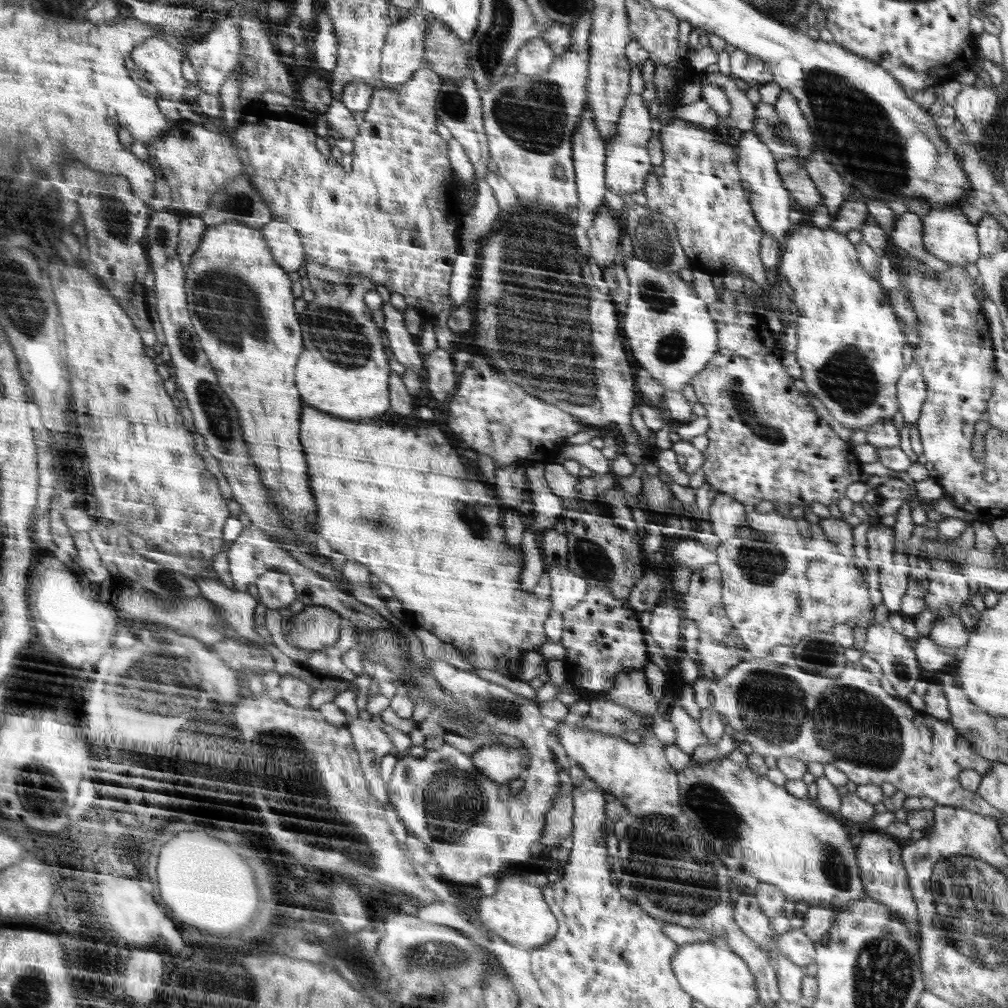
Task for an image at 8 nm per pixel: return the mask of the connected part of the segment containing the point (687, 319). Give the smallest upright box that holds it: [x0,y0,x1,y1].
[623,255,720,391]

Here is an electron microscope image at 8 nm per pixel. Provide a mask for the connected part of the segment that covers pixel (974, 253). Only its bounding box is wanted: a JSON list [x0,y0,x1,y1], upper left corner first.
[922,207,982,268]

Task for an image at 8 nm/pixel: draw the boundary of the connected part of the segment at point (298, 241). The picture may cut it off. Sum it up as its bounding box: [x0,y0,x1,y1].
[260,219,304,272]

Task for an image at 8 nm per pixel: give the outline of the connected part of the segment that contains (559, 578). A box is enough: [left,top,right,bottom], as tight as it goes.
[546,565,589,613]

